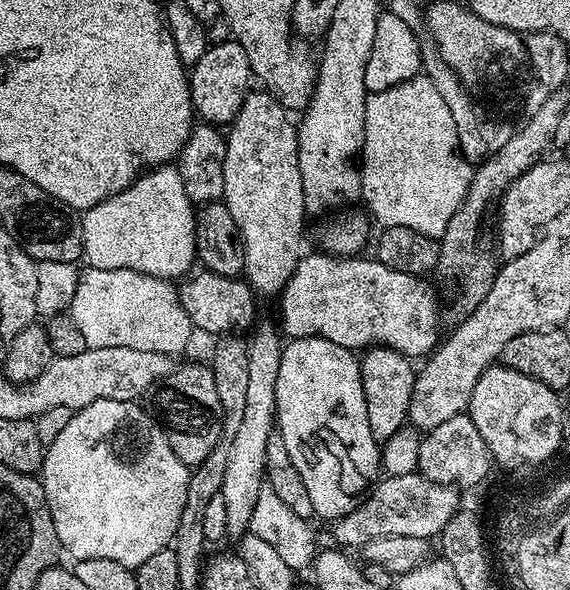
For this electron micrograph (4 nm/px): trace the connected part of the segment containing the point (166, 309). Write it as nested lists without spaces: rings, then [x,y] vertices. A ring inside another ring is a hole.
[[[87,267],[85,271],[78,277],[68,315],[76,322],[80,334],[84,334],[89,347],[128,346],[132,350],[175,354],[189,346],[190,315],[184,310],[178,288],[171,281],[127,268],[100,270]]]

